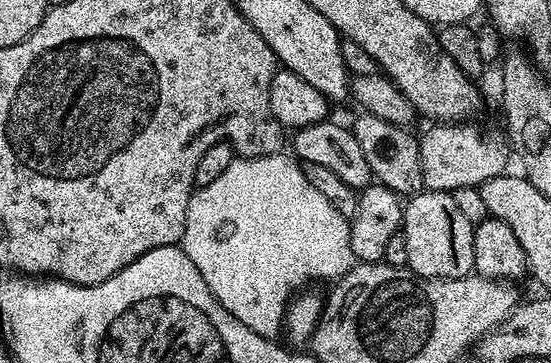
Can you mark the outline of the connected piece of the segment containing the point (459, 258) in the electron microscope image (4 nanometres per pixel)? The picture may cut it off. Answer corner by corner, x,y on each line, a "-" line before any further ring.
421,190
411,196
404,207
402,230
406,237
408,267
427,279
461,279
474,271
474,225
454,205
447,191

